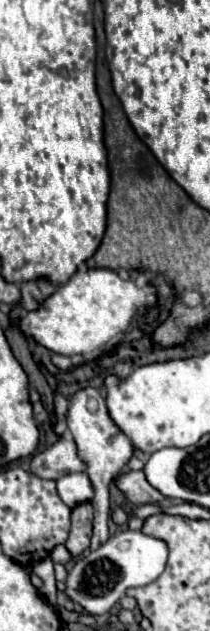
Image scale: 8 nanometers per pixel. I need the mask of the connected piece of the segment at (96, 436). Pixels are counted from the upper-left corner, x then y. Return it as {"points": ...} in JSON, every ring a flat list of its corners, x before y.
{"points":[[85,387,79,389,77,393,71,395,69,399,69,409,67,409,67,427,75,439,79,459,85,463,85,473,89,475,93,487,95,487,95,497,93,497,93,509,95,509,95,519,93,519,93,537,91,537,91,549,99,549,107,539,109,539,109,489,113,477,123,471,127,461,133,455,133,445,129,445,127,437,121,437,117,429,113,429,113,421,109,421,109,413,105,413,105,399,99,389,95,387]]}

